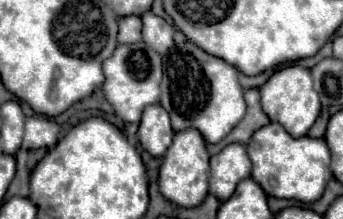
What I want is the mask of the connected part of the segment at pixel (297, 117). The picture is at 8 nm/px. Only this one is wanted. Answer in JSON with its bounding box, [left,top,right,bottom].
[260,66,320,136]

